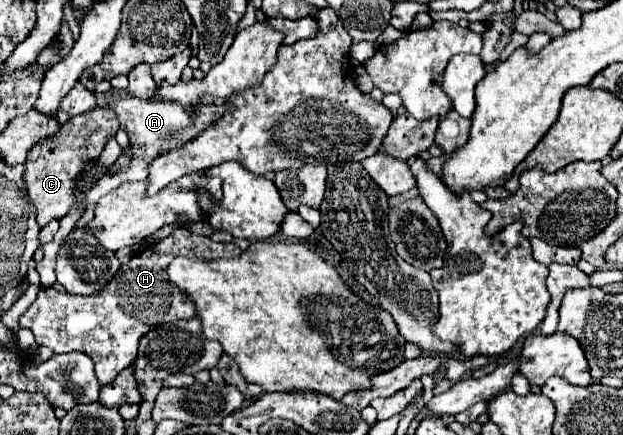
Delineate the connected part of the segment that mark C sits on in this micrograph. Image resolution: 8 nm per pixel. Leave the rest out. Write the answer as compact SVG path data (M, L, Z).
M93 108L85 114L69 118L53 138L45 138L45 142L37 142L33 150L29 150L29 158L25 160L25 188L27 194L37 208L37 224L45 226L51 220L63 218L75 202L73 180L81 174L85 164L93 158L99 158L103 146L115 132L119 130L117 116L111 108Z

